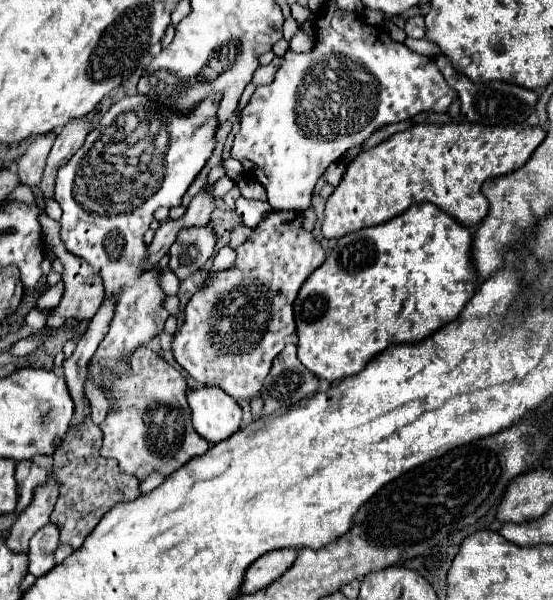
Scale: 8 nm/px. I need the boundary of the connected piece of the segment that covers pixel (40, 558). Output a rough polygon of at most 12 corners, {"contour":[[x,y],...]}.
{"contour":[[45,524],[29,544],[29,572],[47,574],[59,548],[57,526]]}

